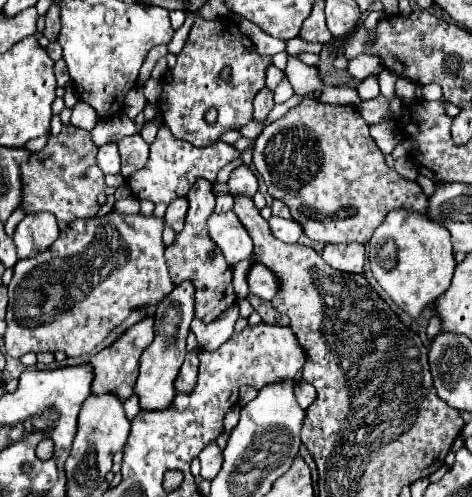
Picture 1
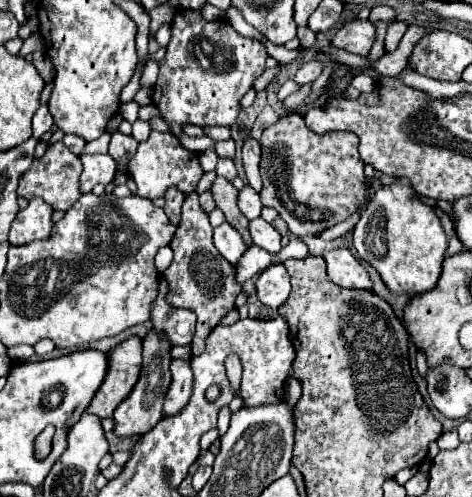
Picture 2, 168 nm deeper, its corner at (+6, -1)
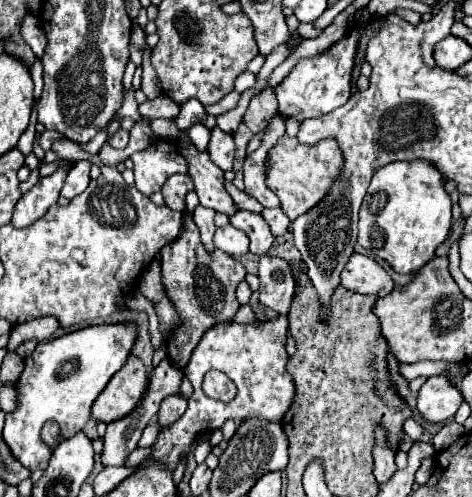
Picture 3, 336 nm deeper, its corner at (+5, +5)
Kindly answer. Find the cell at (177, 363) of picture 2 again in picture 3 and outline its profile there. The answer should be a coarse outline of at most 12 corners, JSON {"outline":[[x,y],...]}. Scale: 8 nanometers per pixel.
{"outline":[[181,394],[167,396],[159,408],[159,426],[173,424],[187,410]]}

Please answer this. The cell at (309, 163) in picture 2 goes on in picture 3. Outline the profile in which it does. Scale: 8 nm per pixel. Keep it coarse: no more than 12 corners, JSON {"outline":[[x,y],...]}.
{"outline":[[279,138],[267,186],[293,222],[343,172],[335,138]]}

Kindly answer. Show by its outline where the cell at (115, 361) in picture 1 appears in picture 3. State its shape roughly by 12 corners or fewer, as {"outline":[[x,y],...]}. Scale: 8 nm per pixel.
{"outline":[[137,356],[93,402],[93,416],[113,422],[141,400],[147,370]]}

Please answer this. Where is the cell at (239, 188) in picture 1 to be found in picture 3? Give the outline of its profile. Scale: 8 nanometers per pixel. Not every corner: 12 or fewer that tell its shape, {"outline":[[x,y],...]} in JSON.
{"outline":[[211,130],[209,156],[221,170],[233,168],[233,136]]}

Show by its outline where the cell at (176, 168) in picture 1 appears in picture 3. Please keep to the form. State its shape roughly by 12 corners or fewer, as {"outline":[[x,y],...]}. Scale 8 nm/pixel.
{"outline":[[175,140],[135,152],[135,186],[159,192],[169,176],[189,174]]}

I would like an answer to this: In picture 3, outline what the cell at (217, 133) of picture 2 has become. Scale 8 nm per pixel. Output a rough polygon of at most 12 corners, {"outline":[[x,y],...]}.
{"outline":[[191,98],[175,118],[179,130],[201,124],[207,118],[201,102]]}

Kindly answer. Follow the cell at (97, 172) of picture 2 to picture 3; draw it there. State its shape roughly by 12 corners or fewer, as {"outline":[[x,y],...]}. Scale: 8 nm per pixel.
{"outline":[[77,162],[69,170],[61,196],[73,198],[89,186],[91,164]]}

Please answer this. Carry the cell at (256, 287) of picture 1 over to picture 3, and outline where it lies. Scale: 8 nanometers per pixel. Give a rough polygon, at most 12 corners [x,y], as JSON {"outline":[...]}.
{"outline":[[265,254],[259,262],[261,304],[287,314],[295,294],[291,266]]}

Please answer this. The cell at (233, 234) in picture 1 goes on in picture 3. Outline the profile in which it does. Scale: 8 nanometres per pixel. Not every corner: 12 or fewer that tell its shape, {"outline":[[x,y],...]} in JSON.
{"outline":[[227,224],[215,230],[215,248],[239,258],[249,252],[247,234]]}

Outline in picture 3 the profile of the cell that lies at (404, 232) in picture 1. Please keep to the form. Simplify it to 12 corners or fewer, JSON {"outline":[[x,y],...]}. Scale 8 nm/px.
{"outline":[[431,164],[379,168],[357,242],[417,274],[451,228]]}

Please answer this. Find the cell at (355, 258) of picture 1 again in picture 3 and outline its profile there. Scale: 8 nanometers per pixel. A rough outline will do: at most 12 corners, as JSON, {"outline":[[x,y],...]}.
{"outline":[[355,252],[341,286],[387,296],[393,280],[373,258]]}

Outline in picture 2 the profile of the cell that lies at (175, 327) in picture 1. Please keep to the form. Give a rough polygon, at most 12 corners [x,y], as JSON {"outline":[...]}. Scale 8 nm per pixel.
{"outline":[[144,338],[138,386],[114,412],[118,438],[142,436],[162,418],[170,348]]}

